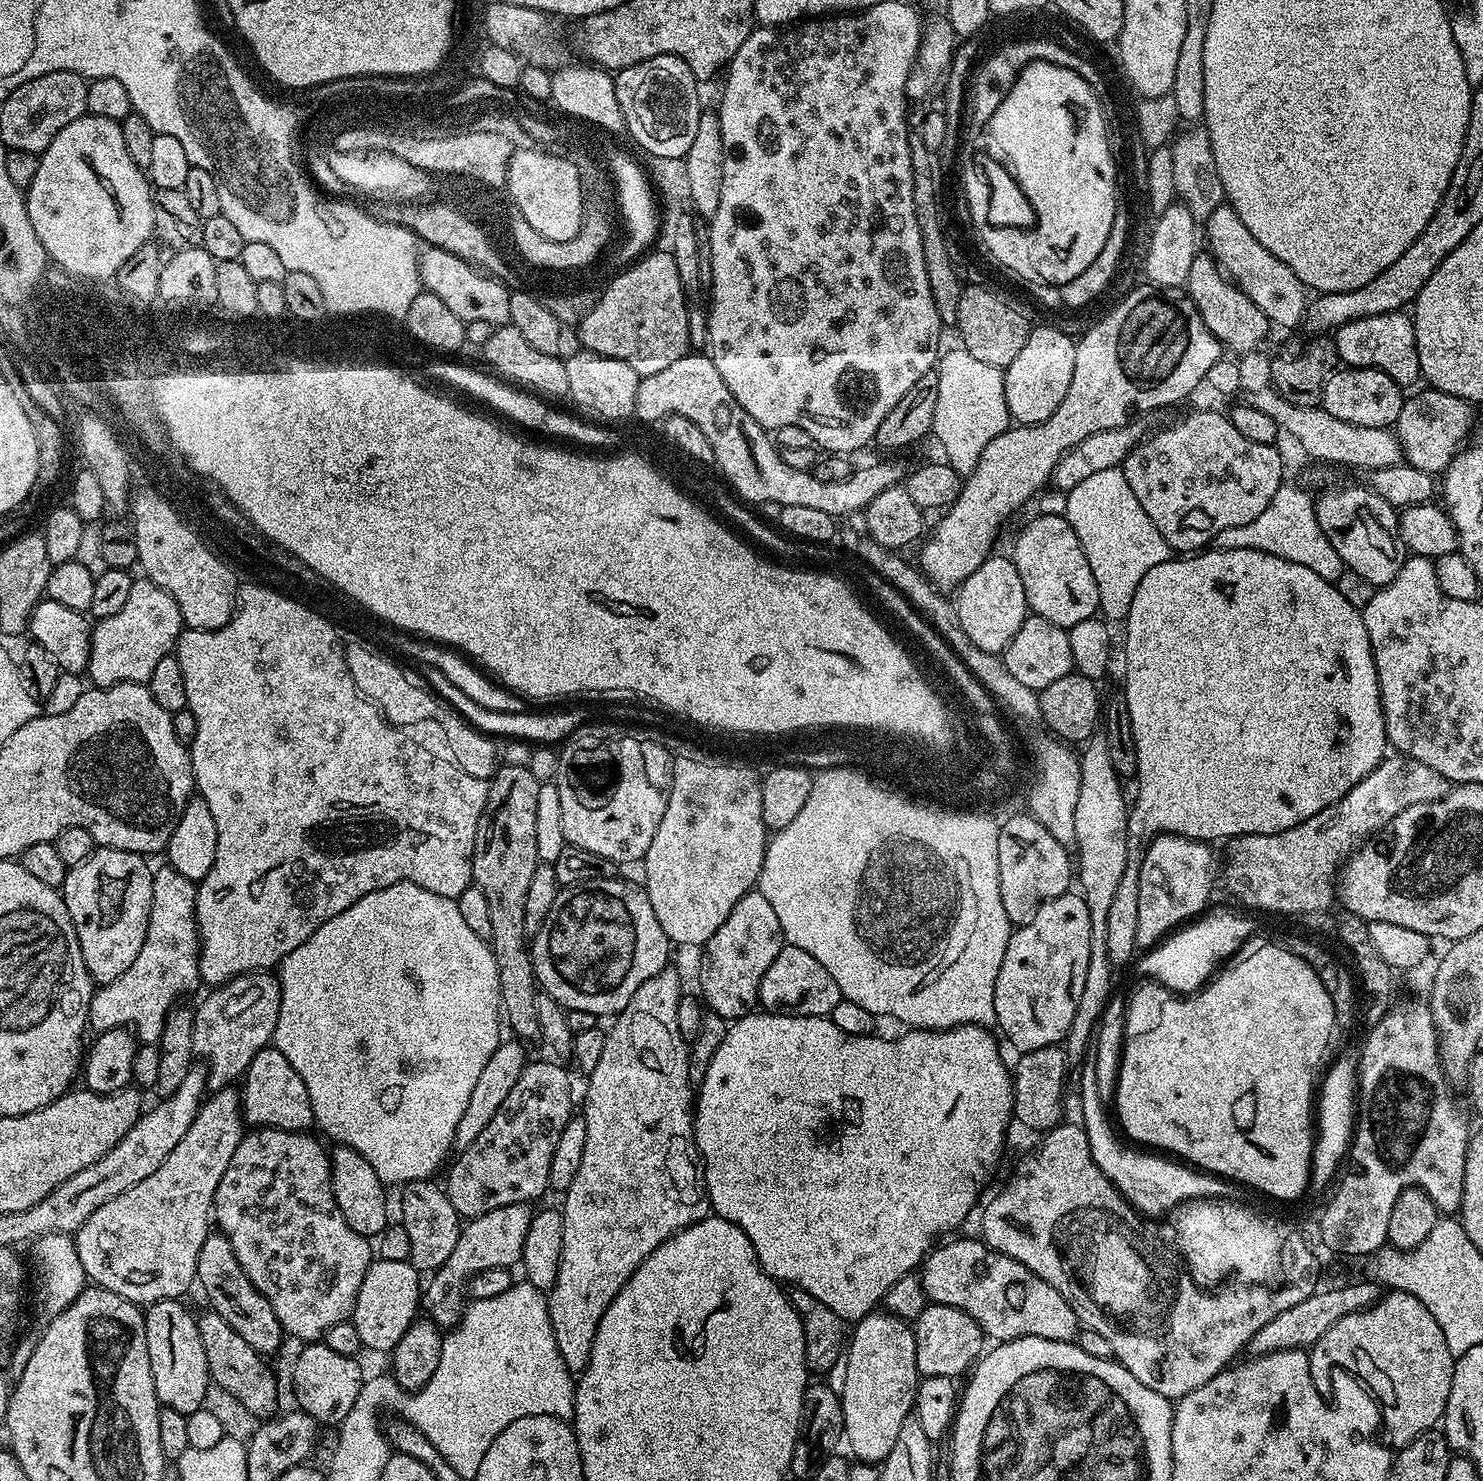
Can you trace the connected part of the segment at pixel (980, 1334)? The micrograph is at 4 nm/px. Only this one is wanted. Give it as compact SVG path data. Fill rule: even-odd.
M929 1303L914 1321L916 1361L921 1377L951 1376L960 1378L979 1361L986 1348L984 1331L962 1310L954 1306Z

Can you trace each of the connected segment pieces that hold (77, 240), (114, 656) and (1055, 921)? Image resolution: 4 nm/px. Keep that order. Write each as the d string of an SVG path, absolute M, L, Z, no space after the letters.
M91 114L79 116L74 122L70 122L70 126L58 130L54 142L50 142L47 150L39 153L39 157L38 174L34 174L34 182L26 189L28 217L34 226L34 234L38 234L42 246L45 247L53 262L70 275L87 282L97 282L96 280L104 280L106 278L108 280L114 277L116 271L126 262L126 258L130 258L130 254L134 254L134 250L138 250L142 245L149 243L154 236L154 206L152 205L154 189L146 172L136 166L133 158L130 158L130 154L127 153L120 124L110 118L102 118Z
M147 578L133 579L128 601L118 614L96 620L90 642L90 662L87 679L97 688L115 684L147 684L154 666L175 649L186 625L178 610L178 602L162 586Z
M1072 890L1038 906L1035 914L1013 931L1006 946L1006 954L1002 958L1002 967L998 969L998 982L994 982L995 1027L1000 1028L999 1035L1007 1043L1013 1044L1023 1053L1051 1044L1059 1045L1067 1037L1070 1022L1074 1022L1076 1003L1086 982L1086 966L1090 966L1091 941L1090 910L1083 895Z

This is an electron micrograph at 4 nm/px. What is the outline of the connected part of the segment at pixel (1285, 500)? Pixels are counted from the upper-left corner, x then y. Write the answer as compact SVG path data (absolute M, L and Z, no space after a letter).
M1290 484L1280 486L1270 505L1266 506L1255 520L1244 526L1220 531L1212 544L1215 549L1260 549L1276 557L1286 558L1287 561L1307 566L1319 577L1332 583L1346 570L1337 550L1330 545L1329 539L1318 525L1313 497Z

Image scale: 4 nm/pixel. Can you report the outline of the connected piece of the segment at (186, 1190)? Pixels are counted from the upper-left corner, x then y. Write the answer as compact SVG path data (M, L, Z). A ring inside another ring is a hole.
M236 1086L215 1089L201 1104L200 1112L194 1118L194 1122L190 1122L190 1130L186 1130L182 1142L178 1142L178 1146L174 1146L174 1150L170 1150L170 1154L166 1154L166 1162L162 1162L162 1166L158 1166L158 1170L154 1170L154 1174L148 1175L143 1182L138 1182L138 1186L130 1186L130 1190L126 1190L126 1194L118 1194L118 1198L110 1198L110 1202L106 1202L106 1206L98 1206L98 1210L94 1210L94 1214L90 1214L90 1218L86 1218L84 1225L75 1232L76 1253L84 1267L85 1277L95 1287L110 1290L114 1294L126 1298L131 1304L147 1306L159 1300L175 1300L183 1297L183 1292L196 1280L198 1254L202 1250L202 1242L206 1242L206 1238L210 1234L210 1217L214 1212L218 1182L222 1182L222 1174L226 1174L226 1166L230 1166L230 1158L234 1158L234 1150L238 1150L238 1142L242 1142L245 1131L246 1121L241 1089Z

